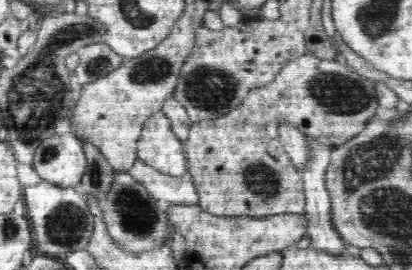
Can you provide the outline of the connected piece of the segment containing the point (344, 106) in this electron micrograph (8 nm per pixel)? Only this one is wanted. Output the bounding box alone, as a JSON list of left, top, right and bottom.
[185,53,379,218]

